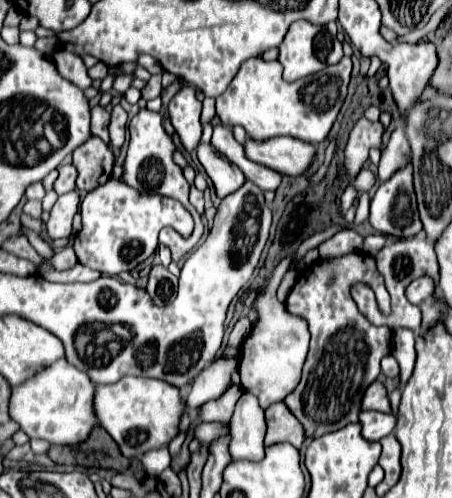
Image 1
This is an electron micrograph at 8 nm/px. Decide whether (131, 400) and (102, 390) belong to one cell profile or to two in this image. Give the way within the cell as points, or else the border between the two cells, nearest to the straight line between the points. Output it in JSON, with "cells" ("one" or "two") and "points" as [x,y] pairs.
{"cells":"one","points":[[116,401]]}

